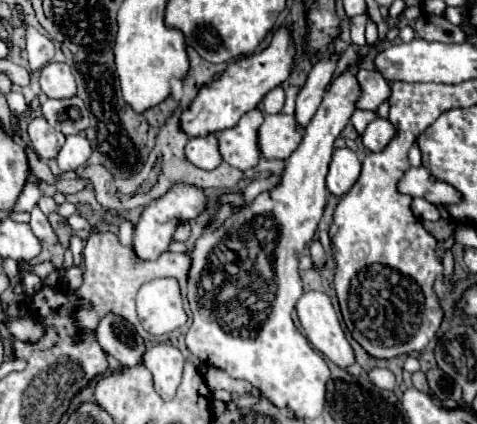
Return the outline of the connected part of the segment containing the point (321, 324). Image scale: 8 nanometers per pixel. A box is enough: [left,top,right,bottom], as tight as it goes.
[296,291,356,369]

